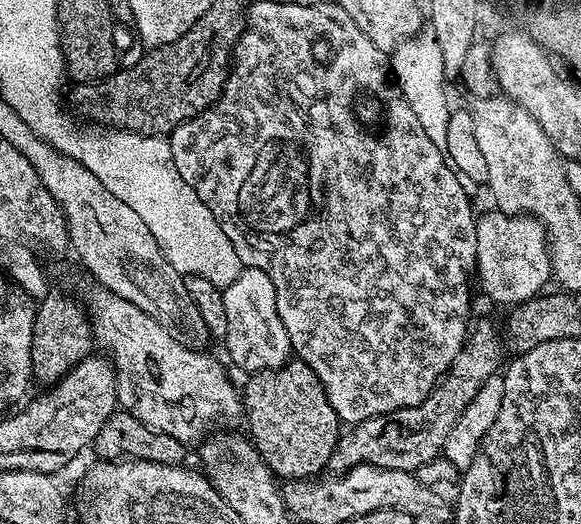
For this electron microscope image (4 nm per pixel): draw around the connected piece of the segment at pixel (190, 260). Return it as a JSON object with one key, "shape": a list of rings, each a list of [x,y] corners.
{"shape":[[[123,128],[111,129],[108,135],[112,136],[106,137],[104,144],[112,148],[110,187],[114,198],[122,198],[122,202],[146,222],[150,234],[154,234],[154,242],[158,242],[174,270],[185,277],[210,282],[218,289],[228,288],[242,271],[242,262],[216,215],[190,186],[186,186],[186,182],[182,182],[167,139]]]}

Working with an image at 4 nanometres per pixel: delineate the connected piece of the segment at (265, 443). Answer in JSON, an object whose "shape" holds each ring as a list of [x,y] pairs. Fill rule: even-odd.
{"shape":[[[290,358],[281,368],[254,372],[245,380],[242,403],[243,419],[248,420],[247,435],[273,477],[284,482],[319,477],[340,441],[342,421],[334,414],[334,406],[330,406],[314,370],[306,362]]]}

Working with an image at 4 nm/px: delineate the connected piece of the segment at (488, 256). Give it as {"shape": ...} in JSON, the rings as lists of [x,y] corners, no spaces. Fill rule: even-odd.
{"shape":[[[491,210],[476,221],[476,233],[478,234],[478,254],[476,255],[475,275],[480,276],[480,288],[496,304],[508,304],[507,306],[519,306],[525,304],[527,300],[534,300],[545,291],[544,283],[552,280],[552,256],[548,253],[548,237],[544,230],[544,225],[539,220],[530,216],[509,216],[507,212]]]}

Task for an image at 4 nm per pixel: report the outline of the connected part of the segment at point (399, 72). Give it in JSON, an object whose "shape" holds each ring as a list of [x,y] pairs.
{"shape":[[[421,30],[408,40],[403,40],[390,53],[391,75],[400,87],[399,95],[404,96],[408,108],[412,111],[411,119],[422,122],[422,130],[426,130],[430,142],[444,150],[446,146],[446,130],[450,126],[453,109],[448,108],[448,92],[444,89],[446,73],[442,62],[442,50],[431,30]]]}

